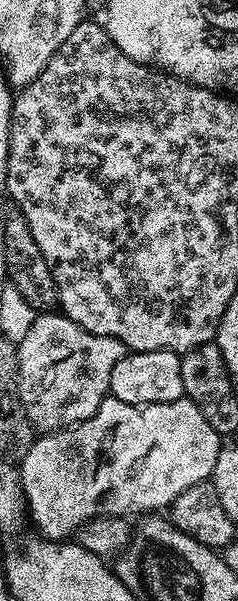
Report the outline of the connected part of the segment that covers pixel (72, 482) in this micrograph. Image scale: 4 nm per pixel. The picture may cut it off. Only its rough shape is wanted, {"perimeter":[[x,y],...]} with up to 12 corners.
{"perimeter":[[188,398],[44,432],[19,459],[40,537],[171,507],[222,436]]}

